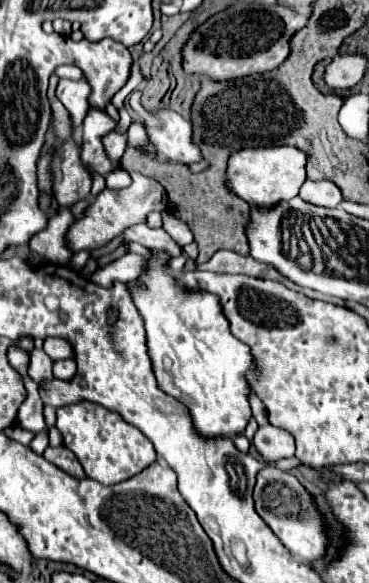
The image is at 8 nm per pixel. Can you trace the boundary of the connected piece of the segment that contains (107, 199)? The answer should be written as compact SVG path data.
M130 174L132 176L132 184L128 188L122 190L110 190L104 188L94 202L84 210L84 216L78 218L66 232L66 246L72 252L80 252L80 250L96 250L106 246L108 242L112 242L116 236L120 236L126 228L140 224L146 220L146 216L150 212L162 212L162 202L166 202L166 192L164 188L142 174Z

